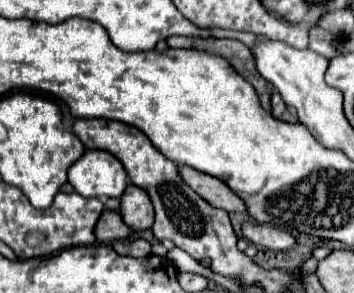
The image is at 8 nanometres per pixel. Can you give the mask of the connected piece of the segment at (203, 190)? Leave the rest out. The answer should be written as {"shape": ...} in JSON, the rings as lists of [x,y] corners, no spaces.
{"shape":[[[179,166],[179,174],[183,182],[189,188],[193,188],[211,206],[221,208],[225,212],[245,212],[243,200],[237,194],[233,194],[233,190],[227,184],[223,184],[219,178],[203,174],[189,166]]]}

